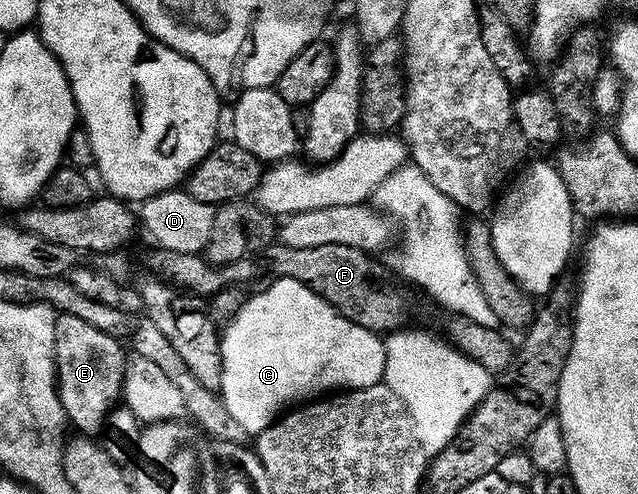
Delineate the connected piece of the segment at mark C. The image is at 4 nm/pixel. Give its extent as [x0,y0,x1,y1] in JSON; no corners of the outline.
[217,274,387,434]

